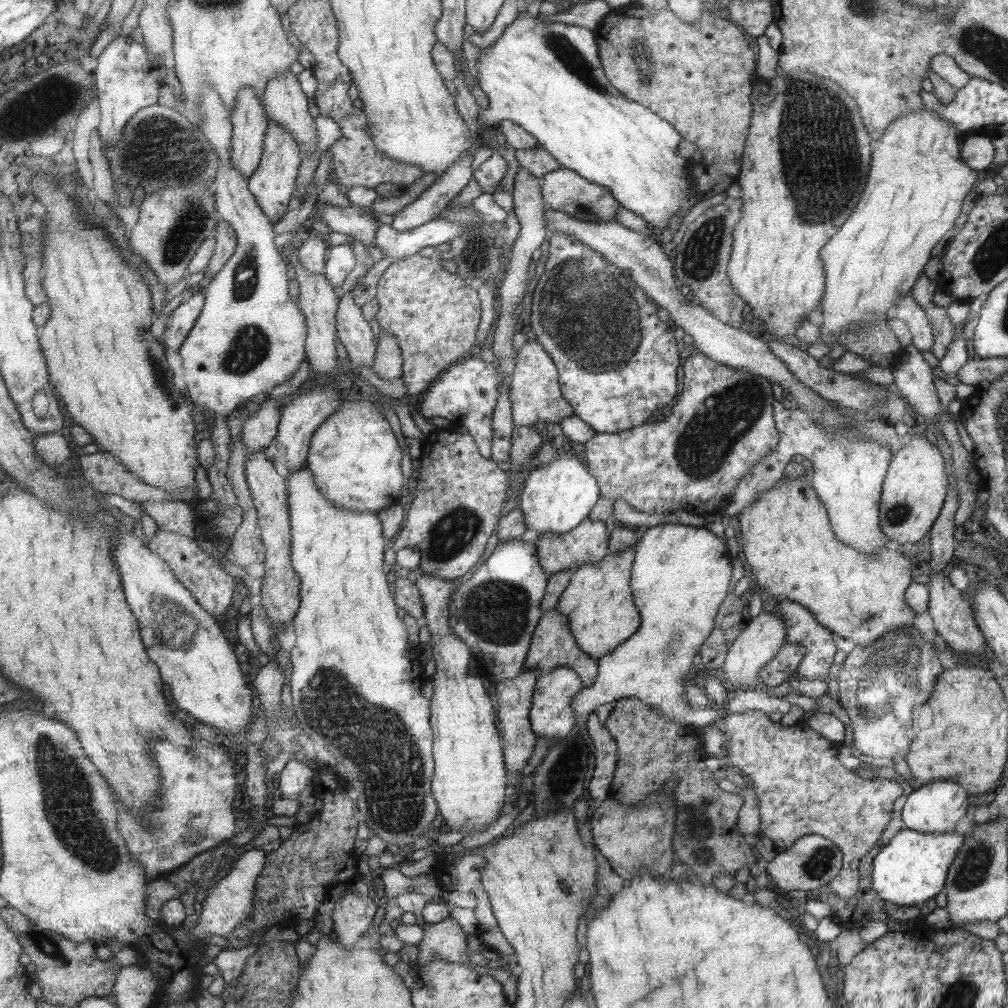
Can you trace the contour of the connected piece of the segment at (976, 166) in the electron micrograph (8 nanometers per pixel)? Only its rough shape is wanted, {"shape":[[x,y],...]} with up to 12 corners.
{"shape":[[960,134],[961,161],[973,170],[987,168],[993,158],[991,138]]}

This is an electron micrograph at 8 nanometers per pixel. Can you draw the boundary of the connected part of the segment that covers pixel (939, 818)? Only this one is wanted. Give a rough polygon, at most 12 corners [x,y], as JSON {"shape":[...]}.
{"shape":[[955,781],[920,785],[901,819],[921,833],[955,830],[967,794]]}

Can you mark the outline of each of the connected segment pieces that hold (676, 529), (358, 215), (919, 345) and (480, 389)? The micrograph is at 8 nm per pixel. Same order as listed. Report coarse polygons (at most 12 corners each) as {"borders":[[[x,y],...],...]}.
{"borders":[[[665,522],[636,544],[640,628],[599,658],[573,698],[635,698],[704,727],[679,680],[729,588],[725,542]],[[325,205],[317,217],[332,232],[373,245],[376,218],[362,208]],[[909,292],[889,308],[888,318],[905,322],[920,352],[932,349],[935,336],[925,311]],[[477,354],[449,366],[421,397],[419,417],[463,426],[492,456],[499,396]]]}

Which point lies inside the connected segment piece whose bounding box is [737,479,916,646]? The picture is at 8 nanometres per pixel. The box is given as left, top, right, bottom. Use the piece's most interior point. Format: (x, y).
(787, 539)

